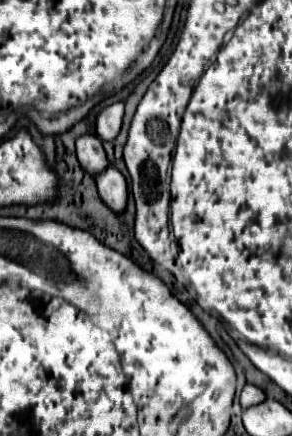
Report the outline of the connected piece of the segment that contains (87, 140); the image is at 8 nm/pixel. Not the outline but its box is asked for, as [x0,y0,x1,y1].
[75,134,107,176]

